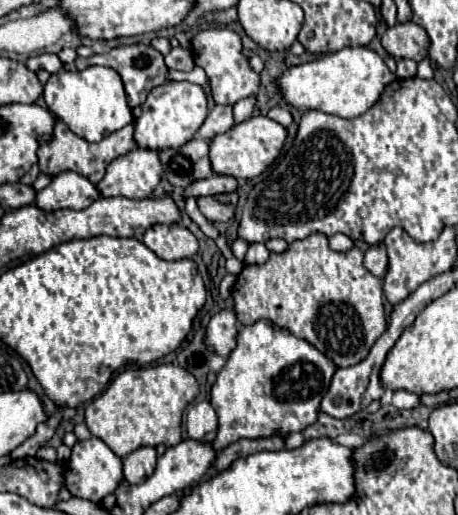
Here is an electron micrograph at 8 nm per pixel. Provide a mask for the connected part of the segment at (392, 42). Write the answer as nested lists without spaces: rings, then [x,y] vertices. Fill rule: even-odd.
[[[397,23],[397,25],[389,27],[383,33],[381,45],[395,59],[421,61],[423,57],[427,57],[429,39],[427,39],[425,29],[421,29],[419,25],[415,25],[415,23]]]

